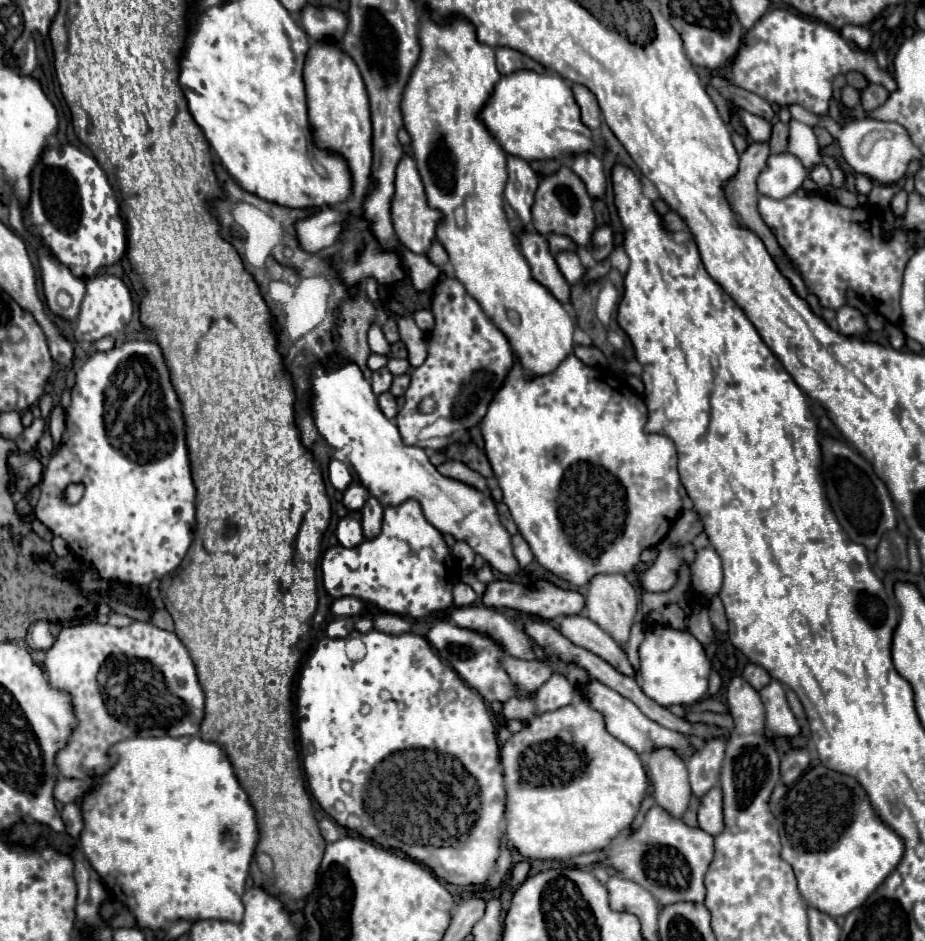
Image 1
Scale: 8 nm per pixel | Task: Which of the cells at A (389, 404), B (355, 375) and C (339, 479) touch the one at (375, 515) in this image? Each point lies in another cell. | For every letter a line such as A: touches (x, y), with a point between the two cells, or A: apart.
A: apart
B: touches (377, 499)
C: apart

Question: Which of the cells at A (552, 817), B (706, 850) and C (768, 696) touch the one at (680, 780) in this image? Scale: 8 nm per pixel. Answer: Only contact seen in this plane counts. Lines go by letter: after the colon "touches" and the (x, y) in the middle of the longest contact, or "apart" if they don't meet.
A: touches (647, 769)
B: touches (667, 812)
C: apart

